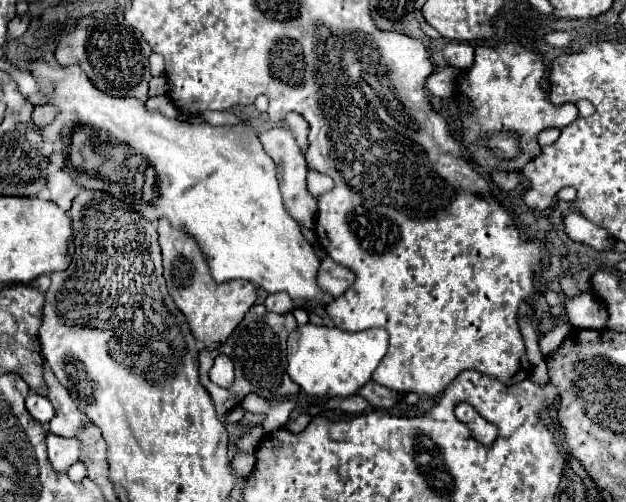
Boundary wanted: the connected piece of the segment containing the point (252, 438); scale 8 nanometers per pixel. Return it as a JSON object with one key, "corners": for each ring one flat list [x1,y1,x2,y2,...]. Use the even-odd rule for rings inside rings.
{"corners":[[256,426,256,428,252,428,248,434,240,436,238,442,236,442,238,452,254,452,256,446,260,444,260,440,264,438,264,434,266,434,266,430,260,428,260,426]]}

